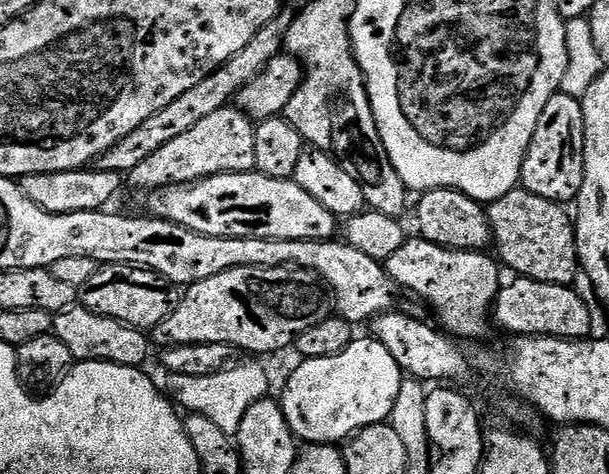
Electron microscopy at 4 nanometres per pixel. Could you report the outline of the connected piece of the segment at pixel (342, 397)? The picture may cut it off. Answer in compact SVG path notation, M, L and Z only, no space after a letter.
M355 338L346 349L332 358L303 359L301 363L302 365L287 378L286 389L283 390L282 396L280 395L284 418L288 418L288 426L299 441L310 446L338 446L368 426L389 421L396 406L396 396L400 394L404 373L396 358L392 358L392 354L388 354L388 350L384 350L378 340Z

